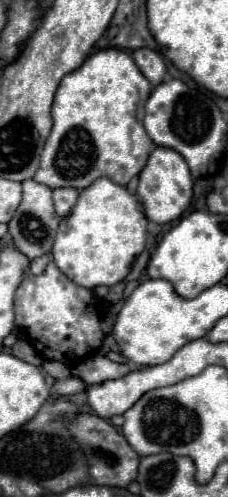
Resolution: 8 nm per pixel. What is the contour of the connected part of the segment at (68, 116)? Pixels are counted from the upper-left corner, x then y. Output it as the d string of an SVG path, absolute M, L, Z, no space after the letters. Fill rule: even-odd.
M101 49L89 55L79 69L63 77L55 93L51 111L53 129L45 141L41 165L33 179L53 189L85 189L99 177L127 185L141 173L149 153L155 149L141 121L149 93L151 83L127 51Z

